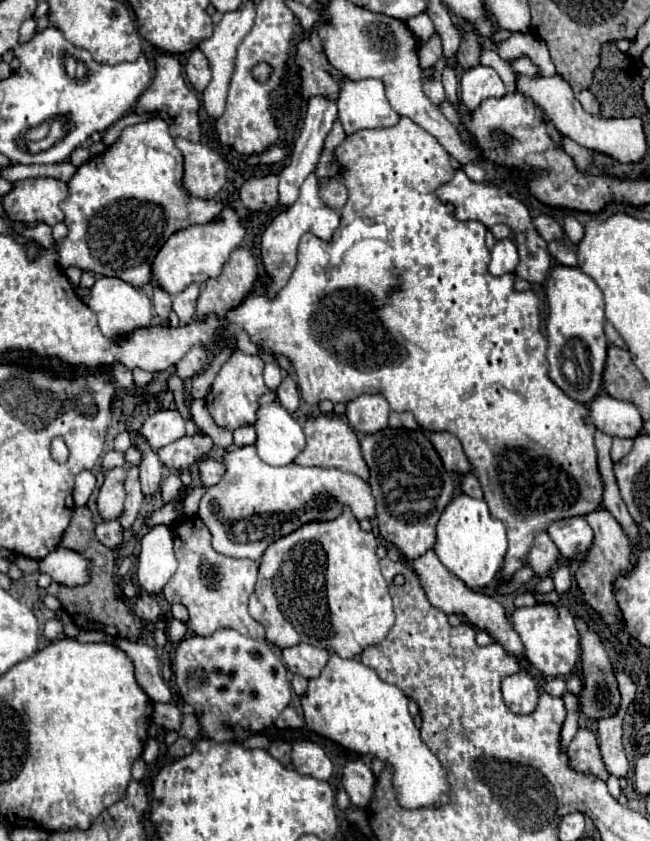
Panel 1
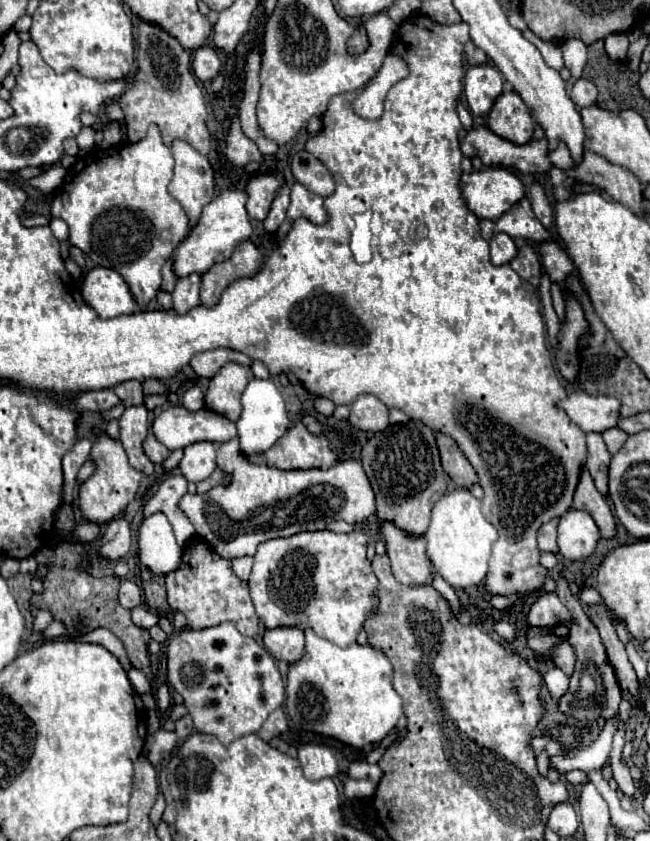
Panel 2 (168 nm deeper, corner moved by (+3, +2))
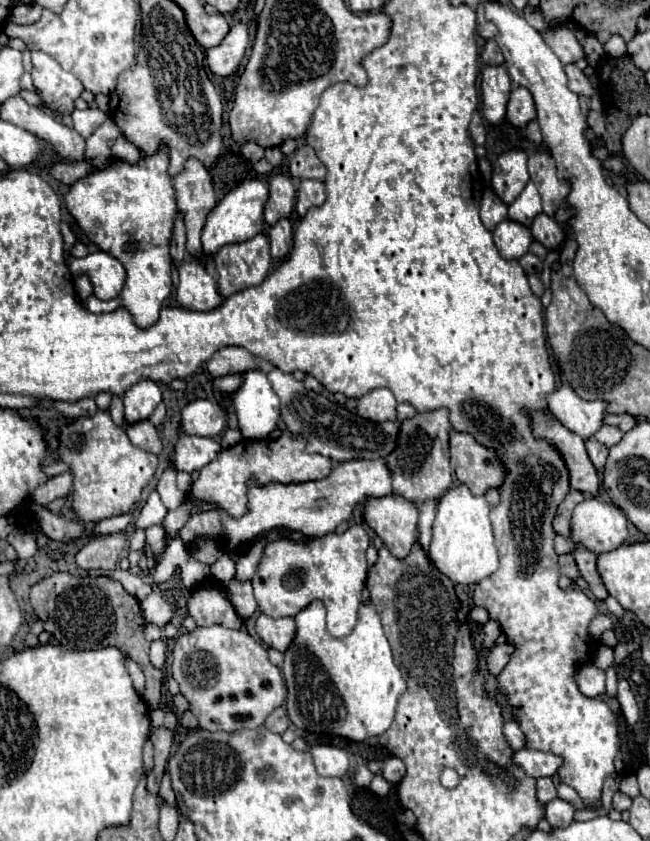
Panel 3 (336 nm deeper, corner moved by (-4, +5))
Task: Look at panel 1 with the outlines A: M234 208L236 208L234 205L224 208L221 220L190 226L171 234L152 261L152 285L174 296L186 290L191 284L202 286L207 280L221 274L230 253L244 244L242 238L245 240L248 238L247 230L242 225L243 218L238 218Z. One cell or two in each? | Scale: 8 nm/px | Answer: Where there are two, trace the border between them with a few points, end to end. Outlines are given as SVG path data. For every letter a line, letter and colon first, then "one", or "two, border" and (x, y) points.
A: one

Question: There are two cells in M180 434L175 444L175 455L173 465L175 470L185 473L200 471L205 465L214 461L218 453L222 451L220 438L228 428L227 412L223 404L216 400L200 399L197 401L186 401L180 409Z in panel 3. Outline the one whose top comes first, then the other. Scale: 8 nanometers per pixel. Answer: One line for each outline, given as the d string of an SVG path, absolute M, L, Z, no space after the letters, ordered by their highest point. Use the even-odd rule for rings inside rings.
M203 398L185 402L180 409L179 426L181 434L219 439L229 429L223 404Z
M179 434L175 444L173 465L175 470L185 473L200 471L214 461L222 451L219 438Z

